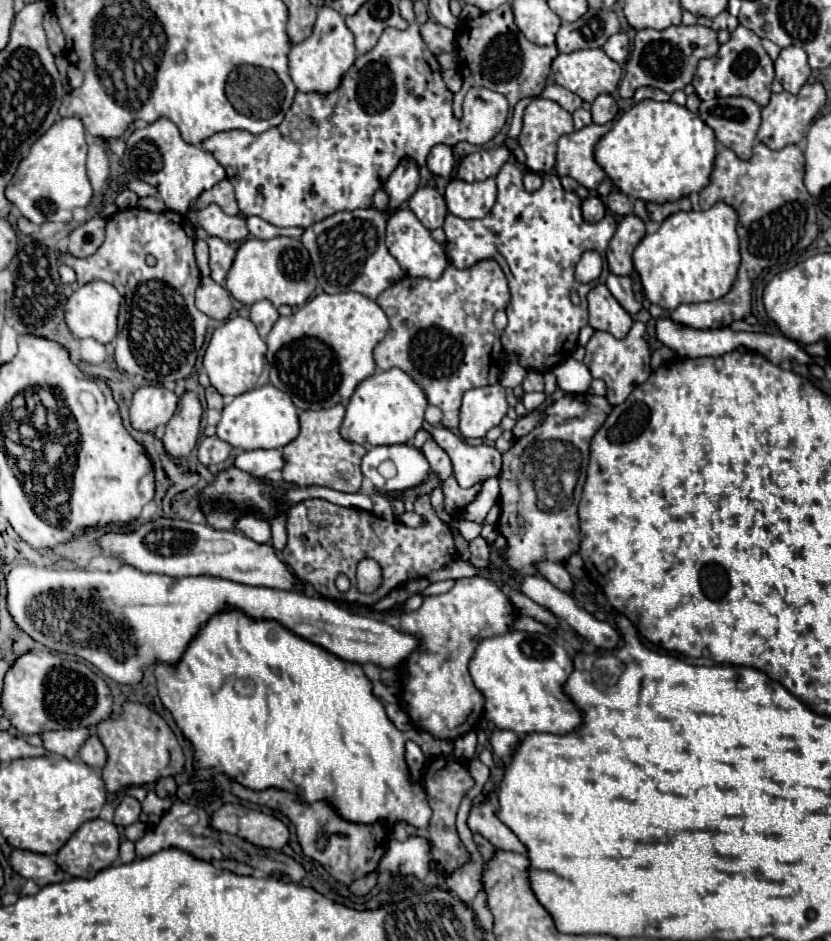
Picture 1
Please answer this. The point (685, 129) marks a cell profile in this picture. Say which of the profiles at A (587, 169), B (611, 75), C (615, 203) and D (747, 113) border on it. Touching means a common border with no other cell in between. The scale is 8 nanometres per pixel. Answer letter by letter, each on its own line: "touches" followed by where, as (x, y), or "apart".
A: touches (595, 151)
B: apart
C: touches (624, 193)
D: touches (708, 126)

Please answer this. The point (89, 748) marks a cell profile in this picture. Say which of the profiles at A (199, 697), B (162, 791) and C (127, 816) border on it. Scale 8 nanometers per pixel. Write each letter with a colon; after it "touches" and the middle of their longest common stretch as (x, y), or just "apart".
A: apart
B: apart
C: apart

